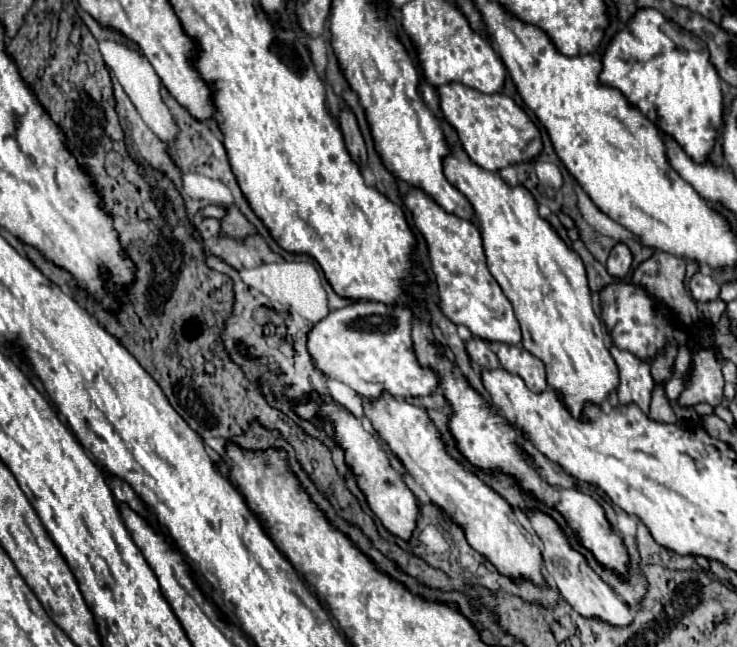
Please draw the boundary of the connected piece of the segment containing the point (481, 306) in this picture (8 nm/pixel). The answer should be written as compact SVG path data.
M408 188L402 194L402 202L412 212L416 228L426 238L428 258L436 276L434 282L444 316L450 318L454 324L464 324L474 336L482 340L520 344L520 324L514 316L510 300L504 296L502 288L488 270L478 226L470 220L446 212L420 188Z

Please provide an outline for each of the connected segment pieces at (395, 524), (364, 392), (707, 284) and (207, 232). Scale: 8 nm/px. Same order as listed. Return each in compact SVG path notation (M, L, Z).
M312 394L312 400L308 404L294 406L296 414L306 418L306 420L314 420L316 416L320 416L320 418L330 416L330 420L334 424L334 430L336 430L336 440L344 448L346 462L354 470L354 474L358 478L358 484L360 484L362 492L366 494L366 500L368 500L370 508L382 520L382 524L386 526L388 532L400 536L402 540L410 540L412 530L416 528L416 516L418 516L418 500L416 500L414 492L404 484L402 474L392 468L388 456L378 446L376 438L366 432L360 418L356 418L350 410L346 410L344 406L340 406L332 400L330 402L318 402L316 398L318 398L318 394Z
M360 300L320 320L308 334L308 352L322 374L342 380L360 396L378 398L384 390L394 398L428 396L440 386L440 376L416 360L412 320L410 306Z
M696 272L690 278L690 296L696 302L710 302L716 300L720 296L720 286L712 280L710 274L704 272Z
M204 218L200 224L198 224L198 232L204 240L212 238L212 236L218 236L220 234L220 220L216 218Z

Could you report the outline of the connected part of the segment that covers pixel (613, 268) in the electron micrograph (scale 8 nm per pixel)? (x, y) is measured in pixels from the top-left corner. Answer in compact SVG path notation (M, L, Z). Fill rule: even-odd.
M616 244L608 256L606 268L614 278L624 278L632 266L632 254L626 244Z

